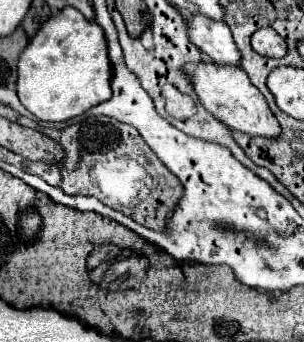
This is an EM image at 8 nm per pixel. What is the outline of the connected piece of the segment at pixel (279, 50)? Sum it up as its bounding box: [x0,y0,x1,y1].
[251,28,287,58]

